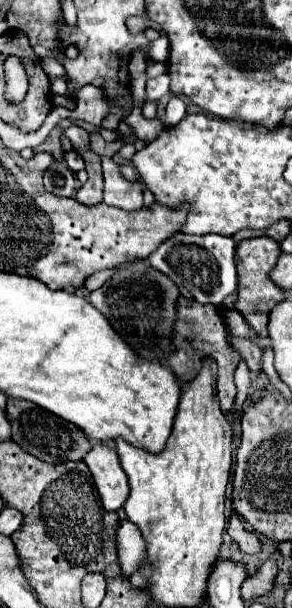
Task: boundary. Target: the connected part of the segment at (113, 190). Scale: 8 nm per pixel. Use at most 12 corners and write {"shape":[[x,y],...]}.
{"shape":[[102,157],[104,203],[124,211],[142,207],[144,185],[120,175]]}

